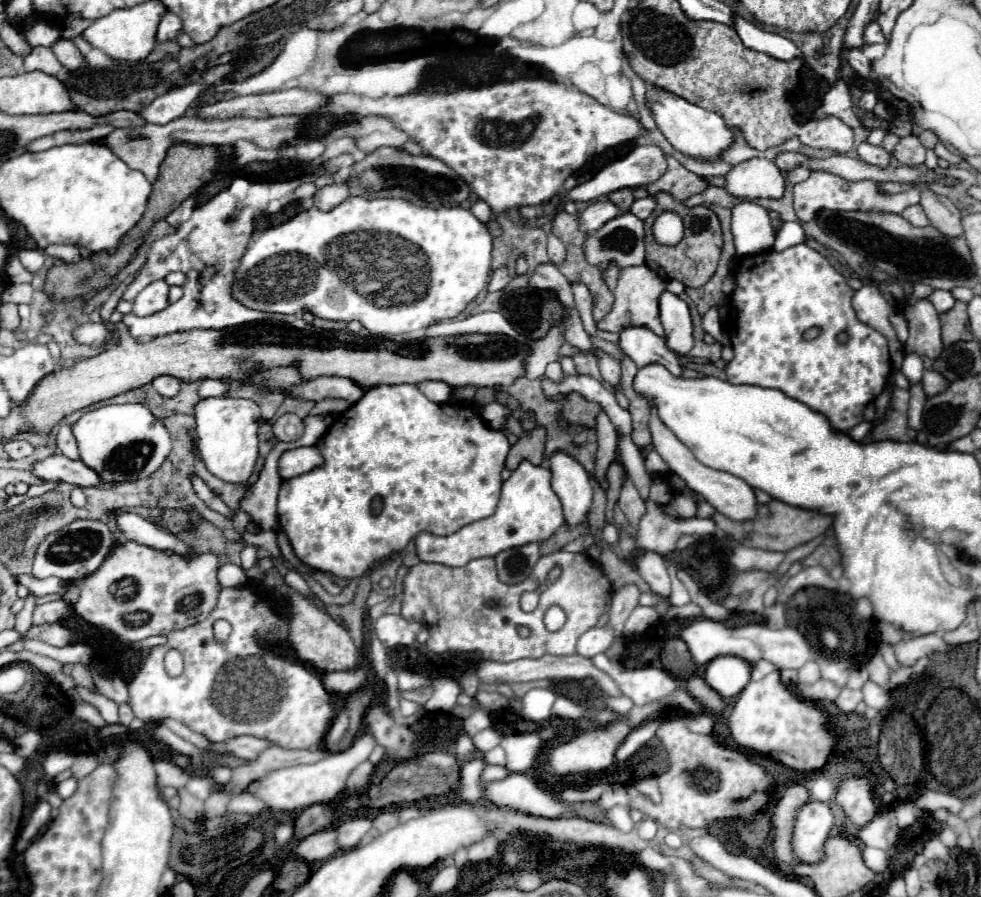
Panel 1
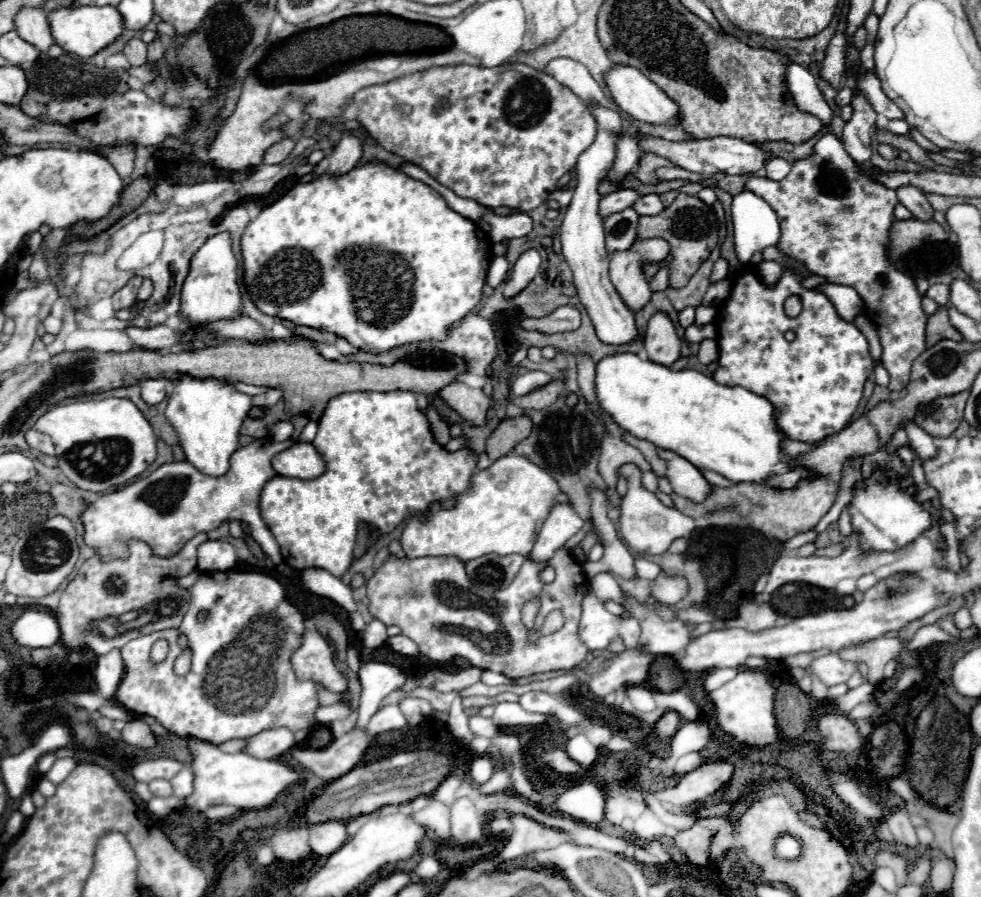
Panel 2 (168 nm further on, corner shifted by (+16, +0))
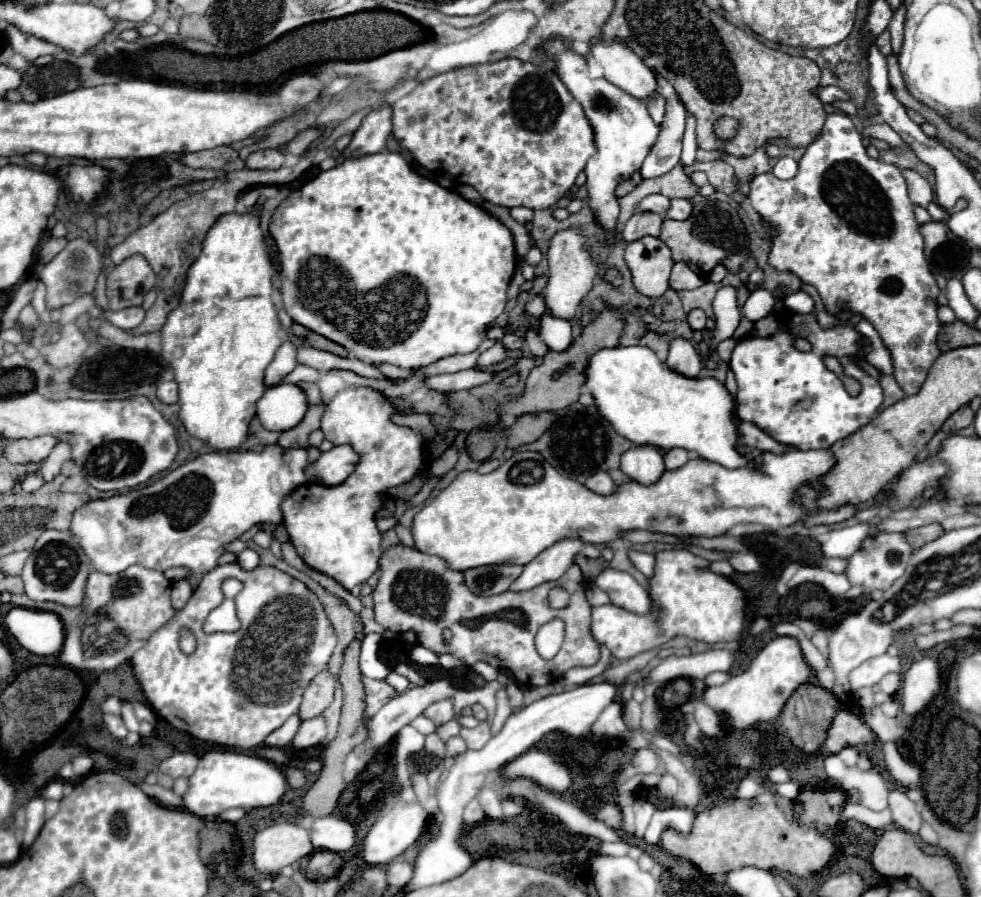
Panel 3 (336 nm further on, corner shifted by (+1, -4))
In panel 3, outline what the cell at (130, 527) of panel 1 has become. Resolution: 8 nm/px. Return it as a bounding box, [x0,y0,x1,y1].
[237,549,259,569]

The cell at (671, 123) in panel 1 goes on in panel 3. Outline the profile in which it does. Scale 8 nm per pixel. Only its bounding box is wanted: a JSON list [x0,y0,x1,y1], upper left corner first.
[591,41,657,101]

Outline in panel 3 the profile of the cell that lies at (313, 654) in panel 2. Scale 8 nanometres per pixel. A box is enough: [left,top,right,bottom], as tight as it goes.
[299,669,337,721]

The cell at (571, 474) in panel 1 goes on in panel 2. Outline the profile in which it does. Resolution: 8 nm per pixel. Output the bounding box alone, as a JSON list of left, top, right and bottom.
[526,505,588,563]

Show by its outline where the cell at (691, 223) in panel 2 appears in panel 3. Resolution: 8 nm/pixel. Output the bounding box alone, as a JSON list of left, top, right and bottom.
[661,201,749,277]

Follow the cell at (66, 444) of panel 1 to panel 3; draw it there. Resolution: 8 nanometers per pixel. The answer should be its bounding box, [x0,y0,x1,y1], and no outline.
[5,437,57,463]

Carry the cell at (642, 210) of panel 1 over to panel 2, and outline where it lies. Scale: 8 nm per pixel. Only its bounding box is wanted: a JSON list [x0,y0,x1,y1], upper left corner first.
[632,195,664,215]

